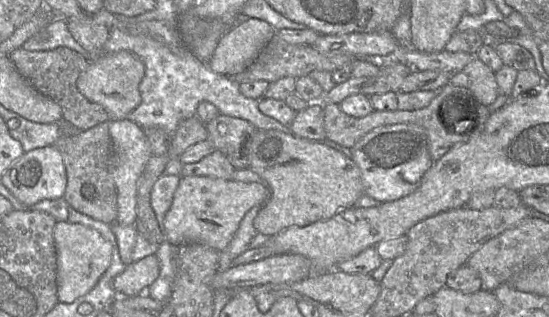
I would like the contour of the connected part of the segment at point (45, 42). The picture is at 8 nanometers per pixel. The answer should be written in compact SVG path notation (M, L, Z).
M56 16L44 30L44 33L37 33L29 38L21 48L27 51L47 51L58 47L68 47L84 58L88 58L87 51L71 35L66 19Z

